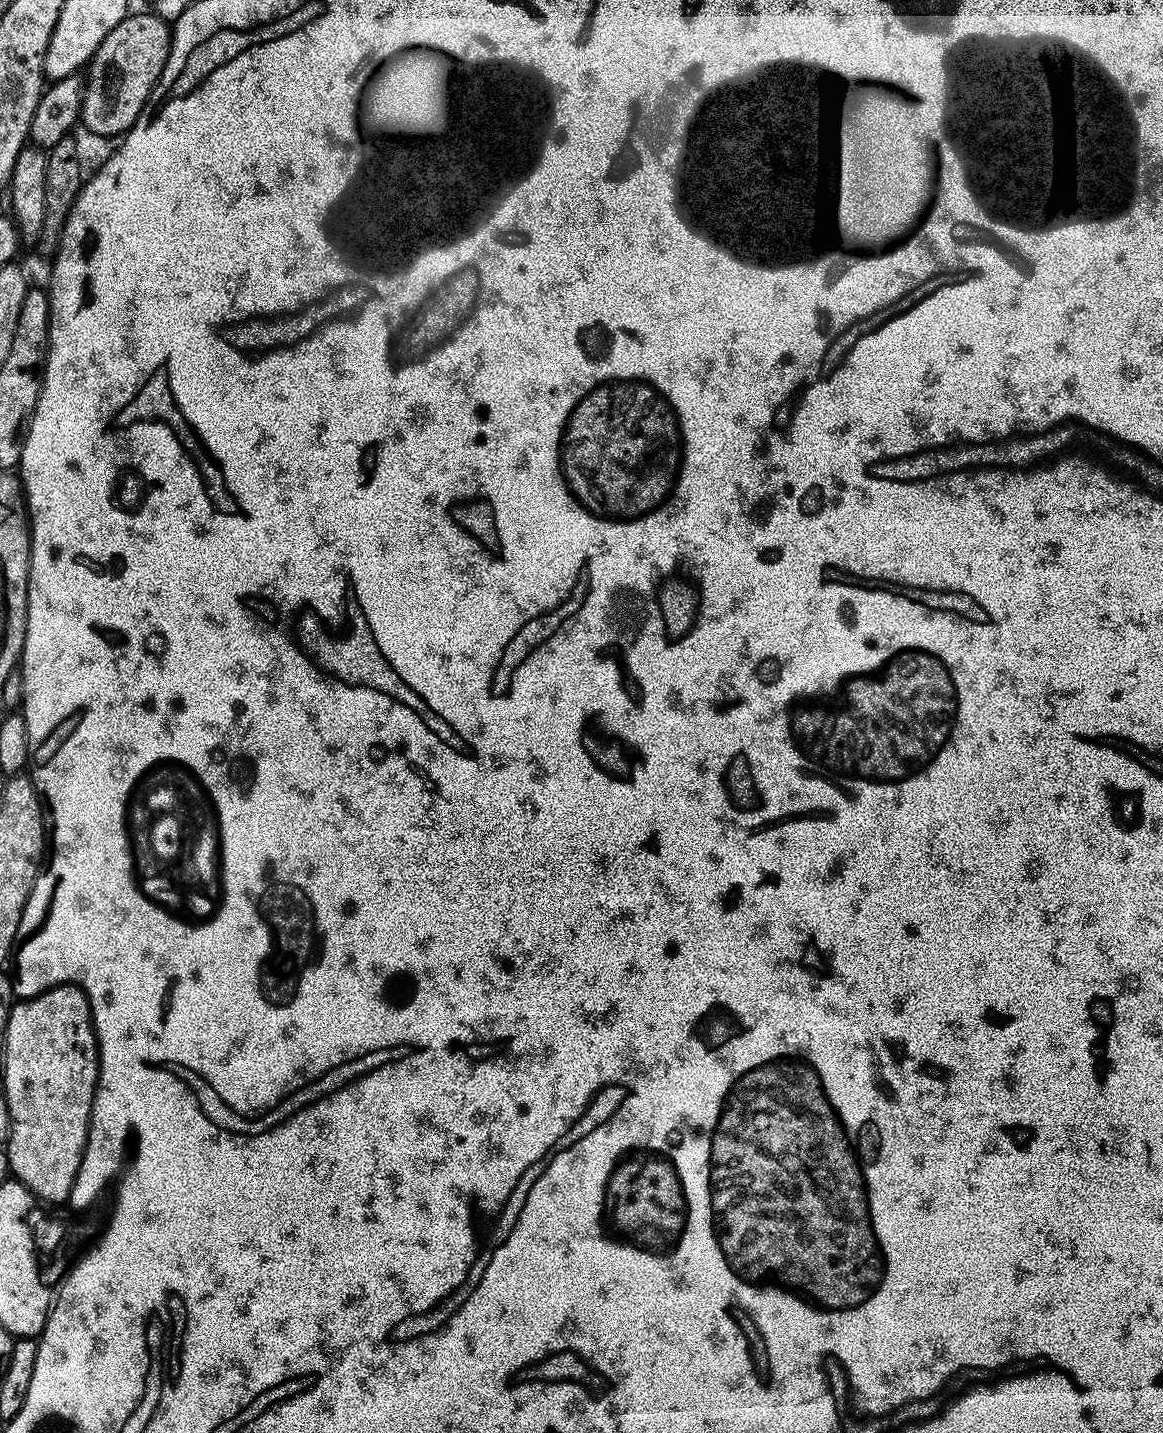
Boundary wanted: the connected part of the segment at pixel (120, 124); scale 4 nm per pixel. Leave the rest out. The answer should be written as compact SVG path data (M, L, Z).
M149 12L125 16L122 22L118 22L118 26L114 26L114 30L110 30L110 34L106 34L106 38L102 38L102 46L98 46L87 65L88 76L86 75L84 96L80 99L79 123L85 124L96 136L123 137L132 123L144 113L145 108L149 107L156 86L160 83L160 75L172 49L172 28L163 16Z

